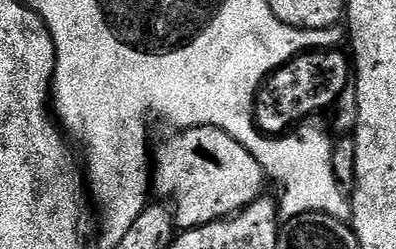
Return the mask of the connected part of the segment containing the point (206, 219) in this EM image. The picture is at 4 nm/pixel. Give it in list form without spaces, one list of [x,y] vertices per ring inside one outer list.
[[[194,126],[190,130],[174,132],[159,148],[158,158],[156,154],[152,162],[153,193],[172,203],[174,224],[179,231],[219,222],[237,214],[263,197],[262,178],[264,171],[256,156],[228,136],[228,132],[211,126]]]

